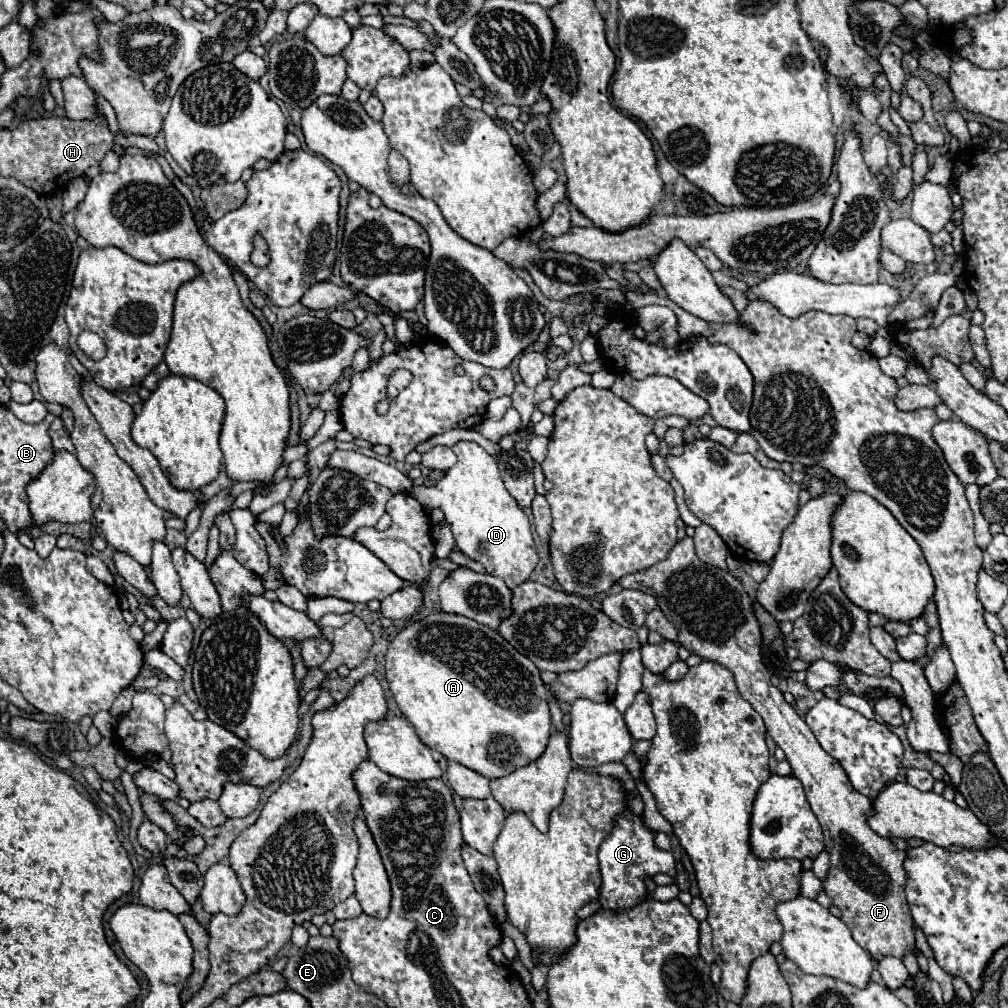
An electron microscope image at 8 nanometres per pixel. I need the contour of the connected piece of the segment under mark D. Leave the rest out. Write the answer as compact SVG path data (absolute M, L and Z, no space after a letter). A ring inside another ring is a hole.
M461 441L453 447L457 463L433 487L413 487L411 495L425 509L441 509L451 525L455 545L473 561L479 561L489 575L501 577L509 589L525 583L537 565L537 551L531 539L531 525L517 501L505 489L493 455L477 443Z

